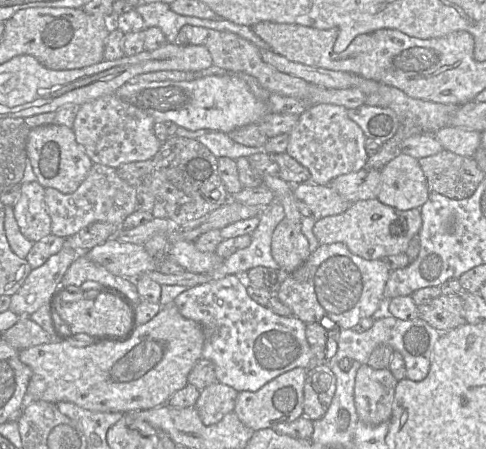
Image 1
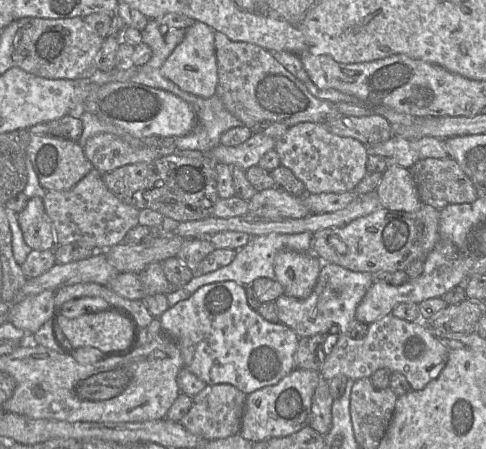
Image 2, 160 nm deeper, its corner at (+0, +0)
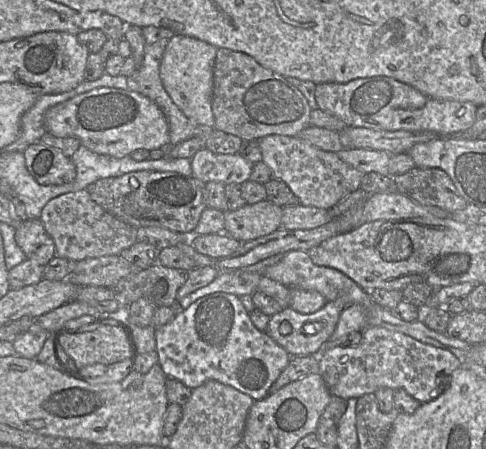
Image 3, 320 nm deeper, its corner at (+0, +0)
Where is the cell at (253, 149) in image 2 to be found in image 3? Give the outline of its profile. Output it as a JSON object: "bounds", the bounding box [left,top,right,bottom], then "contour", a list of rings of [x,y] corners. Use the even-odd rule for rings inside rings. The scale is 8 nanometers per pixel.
{"bounds":[191,147,254,185],"contour":[[[206,147],[191,159],[192,175],[205,184],[216,181],[241,185],[250,178],[254,164],[241,153],[216,154]]]}

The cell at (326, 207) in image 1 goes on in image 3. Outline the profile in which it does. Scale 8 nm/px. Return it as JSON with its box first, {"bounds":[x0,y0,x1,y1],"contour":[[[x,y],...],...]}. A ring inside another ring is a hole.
{"bounds":[224,199,283,242],"contour":[[[267,199],[226,211],[224,233],[240,242],[268,235],[280,228],[282,212],[283,208]]]}

